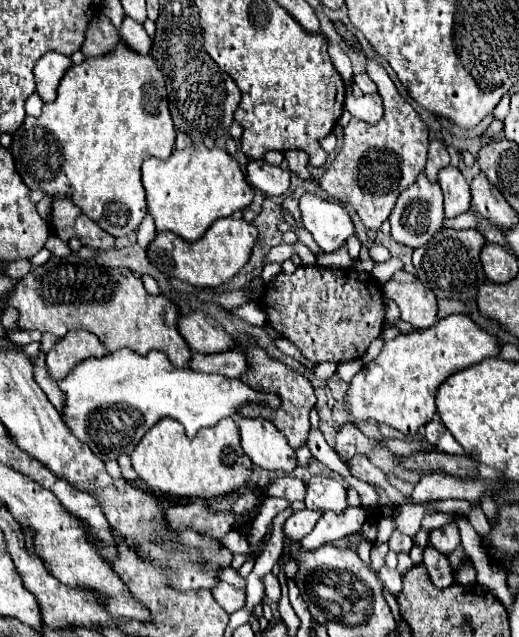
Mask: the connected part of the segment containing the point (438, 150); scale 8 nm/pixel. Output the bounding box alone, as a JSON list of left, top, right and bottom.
[424,140,450,180]

